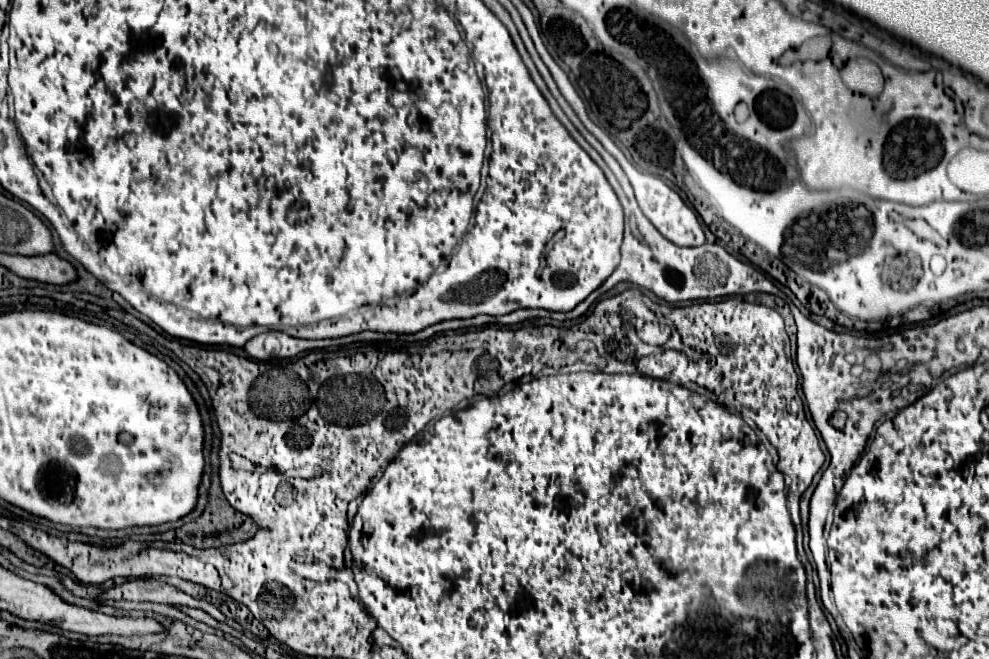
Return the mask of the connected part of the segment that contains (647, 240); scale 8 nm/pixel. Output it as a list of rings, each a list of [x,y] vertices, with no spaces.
[[[621,190],[621,194],[619,194],[619,200],[621,200],[621,204],[623,204],[623,208],[625,208],[625,238],[623,238],[623,244],[621,244],[621,262],[619,262],[619,266],[615,268],[615,272],[595,290],[595,292],[591,292],[581,304],[577,304],[573,310],[569,310],[569,312],[551,312],[551,310],[543,310],[543,308],[523,308],[523,310],[515,310],[515,312],[509,312],[507,316],[475,316],[475,318],[469,318],[469,320],[457,320],[457,322],[437,322],[437,324],[433,324],[433,326],[429,326],[429,328],[425,328],[425,330],[421,330],[421,340],[423,338],[429,338],[429,336],[433,336],[433,334],[439,334],[439,332],[447,332],[447,330],[459,330],[459,328],[469,328],[469,326],[483,326],[483,324],[503,324],[503,326],[509,326],[509,324],[517,324],[517,322],[523,322],[523,320],[527,320],[527,318],[553,318],[553,320],[559,320],[559,322],[565,322],[565,320],[573,320],[573,318],[579,318],[581,314],[585,314],[589,308],[591,308],[591,304],[593,302],[597,302],[597,298],[603,294],[603,292],[607,292],[609,288],[613,288],[617,282],[633,282],[633,284],[637,284],[637,286],[641,286],[641,288],[647,288],[647,290],[651,290],[651,292],[655,292],[655,296],[659,296],[659,298],[663,298],[663,300],[667,300],[667,302],[685,302],[685,300],[699,300],[699,298],[703,298],[703,300],[709,300],[709,298],[721,298],[721,296],[733,296],[733,294],[749,294],[749,292],[761,292],[767,294],[773,294],[775,296],[779,296],[792,305],[790,300],[786,297],[786,295],[779,290],[778,286],[775,285],[774,281],[769,280],[768,276],[765,276],[761,270],[757,270],[757,268],[753,268],[751,264],[743,264],[737,258],[729,254],[727,250],[718,243],[707,243],[705,242],[703,246],[697,246],[697,248],[679,248],[679,246],[675,246],[673,242],[669,242],[665,236],[661,236],[659,234],[659,230],[643,216],[643,212],[639,210],[639,206],[637,206],[637,202],[629,202],[627,200],[627,196],[623,194],[623,190]]]

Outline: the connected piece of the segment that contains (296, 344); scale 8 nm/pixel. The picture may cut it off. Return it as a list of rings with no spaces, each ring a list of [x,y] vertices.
[[[265,332],[251,338],[243,350],[255,360],[271,358],[293,358],[301,352],[301,340],[287,336],[283,332]]]

